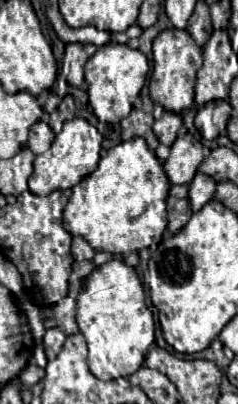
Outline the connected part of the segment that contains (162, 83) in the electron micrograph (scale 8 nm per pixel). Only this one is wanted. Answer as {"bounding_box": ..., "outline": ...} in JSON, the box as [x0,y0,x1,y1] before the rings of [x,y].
{"bounding_box":[149,29,201,113],"outline":[[[165,29],[153,41],[153,73],[149,79],[149,95],[153,103],[163,105],[167,111],[181,113],[193,105],[195,75],[201,67],[201,47],[189,37],[185,29]]]}

